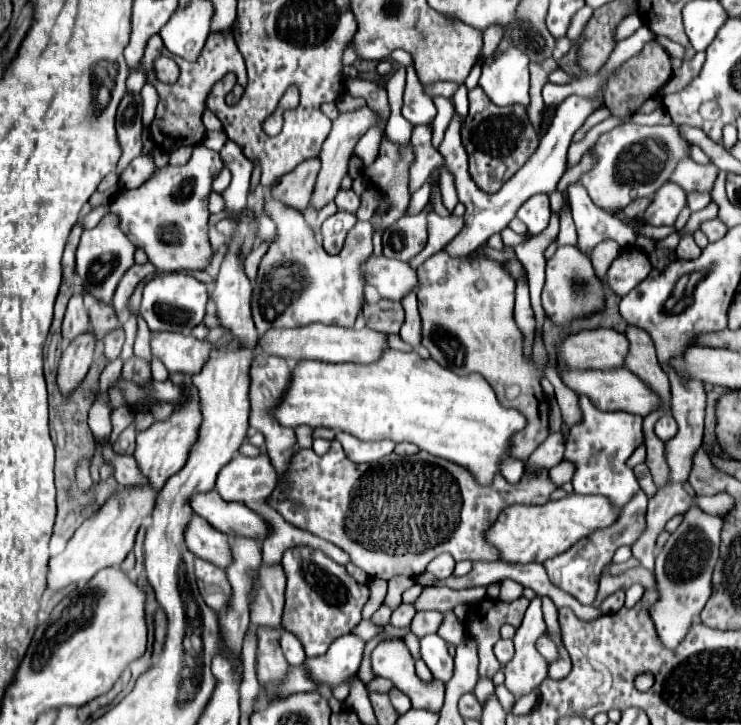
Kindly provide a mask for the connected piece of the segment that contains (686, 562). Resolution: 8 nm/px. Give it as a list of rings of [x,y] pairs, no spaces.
[[[691,507],[683,515],[683,523],[671,533],[669,541],[655,559],[655,583],[659,599],[649,607],[649,615],[665,649],[677,649],[679,643],[683,643],[691,623],[695,617],[699,619],[699,613],[711,595],[711,573],[719,557],[721,527],[721,517],[713,517],[697,507]]]

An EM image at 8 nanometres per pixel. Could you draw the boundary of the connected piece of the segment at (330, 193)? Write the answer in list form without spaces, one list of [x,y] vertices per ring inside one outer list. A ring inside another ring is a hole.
[[[367,105],[351,111],[351,113],[341,113],[335,121],[333,121],[333,129],[329,133],[329,137],[325,139],[323,143],[323,149],[321,149],[321,171],[319,171],[319,177],[317,177],[317,183],[315,183],[315,191],[313,191],[313,197],[311,197],[311,203],[315,209],[321,209],[325,207],[327,203],[331,203],[335,199],[335,193],[339,191],[341,187],[341,179],[347,175],[347,165],[349,165],[349,159],[353,155],[353,147],[355,143],[359,141],[359,137],[363,133],[367,133],[367,129],[371,125],[377,125],[379,123],[379,115],[369,109]]]

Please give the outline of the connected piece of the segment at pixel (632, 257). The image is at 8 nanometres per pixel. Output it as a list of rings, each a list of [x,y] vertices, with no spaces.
[[[639,249],[621,251],[621,255],[611,263],[607,271],[607,285],[619,295],[627,295],[649,275],[651,269],[653,267],[647,255]]]

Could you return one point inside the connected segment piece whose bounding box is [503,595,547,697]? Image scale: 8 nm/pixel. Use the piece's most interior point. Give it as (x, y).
(527, 669)

